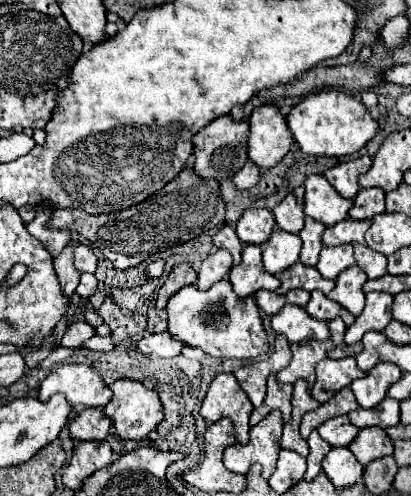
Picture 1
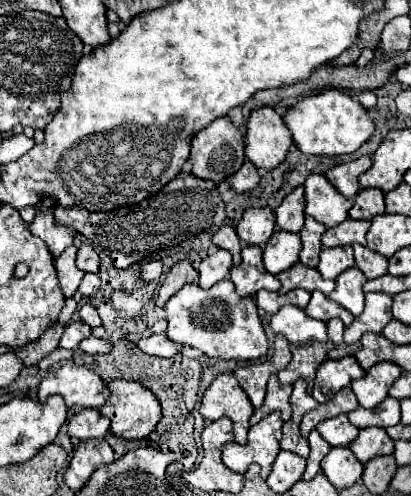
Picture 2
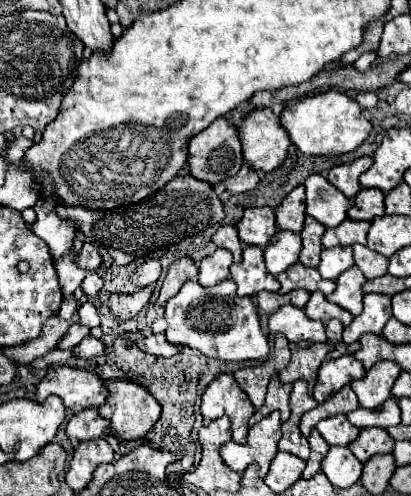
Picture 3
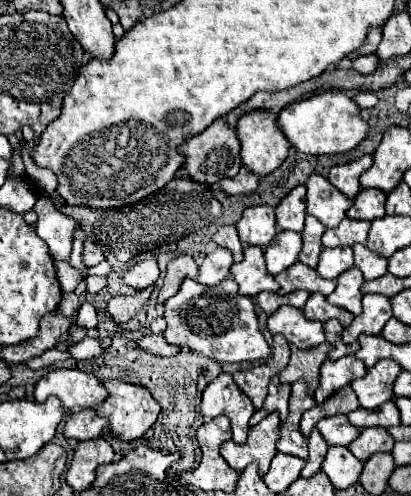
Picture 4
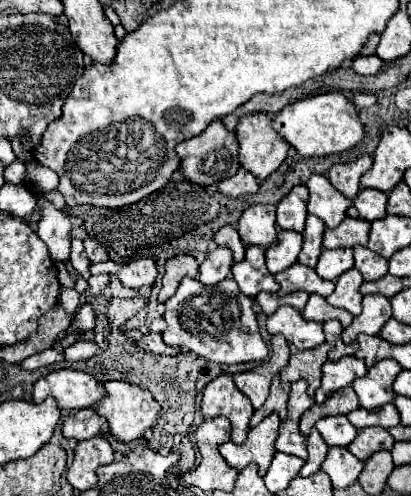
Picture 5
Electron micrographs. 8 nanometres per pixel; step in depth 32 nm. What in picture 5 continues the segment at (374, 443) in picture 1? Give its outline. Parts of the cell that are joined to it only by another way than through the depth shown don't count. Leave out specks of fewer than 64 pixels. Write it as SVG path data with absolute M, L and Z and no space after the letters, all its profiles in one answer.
M362 428L358 436L352 440L348 450L358 458L358 460L368 460L374 452L380 450L390 450L394 446L394 438L384 430L384 428Z

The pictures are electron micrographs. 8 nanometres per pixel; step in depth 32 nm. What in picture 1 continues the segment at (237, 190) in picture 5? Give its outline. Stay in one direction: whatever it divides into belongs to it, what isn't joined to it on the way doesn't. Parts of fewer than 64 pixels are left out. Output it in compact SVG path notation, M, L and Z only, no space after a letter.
M248 160L244 168L232 176L232 182L236 184L238 190L246 190L252 188L258 182L258 178L260 178L260 168L252 160Z

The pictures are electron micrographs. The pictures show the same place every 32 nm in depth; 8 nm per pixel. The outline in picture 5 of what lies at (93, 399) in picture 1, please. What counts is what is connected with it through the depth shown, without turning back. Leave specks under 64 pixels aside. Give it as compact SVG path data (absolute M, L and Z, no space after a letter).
M54 370L34 384L34 402L54 396L62 410L94 408L104 400L106 390L102 382L80 370Z

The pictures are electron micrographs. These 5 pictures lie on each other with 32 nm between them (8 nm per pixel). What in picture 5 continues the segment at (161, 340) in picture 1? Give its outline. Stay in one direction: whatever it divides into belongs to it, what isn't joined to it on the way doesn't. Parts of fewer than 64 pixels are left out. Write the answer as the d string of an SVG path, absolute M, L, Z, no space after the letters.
M150 332L142 340L138 340L138 346L142 346L146 352L162 354L162 356L172 356L172 354L178 354L180 352L180 348L174 348L174 346L164 344L162 334L156 334L156 332Z

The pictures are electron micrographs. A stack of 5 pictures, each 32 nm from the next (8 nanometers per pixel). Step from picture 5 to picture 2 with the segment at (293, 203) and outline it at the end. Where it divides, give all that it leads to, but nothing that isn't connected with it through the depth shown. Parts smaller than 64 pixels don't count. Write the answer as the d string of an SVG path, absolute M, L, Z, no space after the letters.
M298 186L274 210L276 224L286 232L300 232L304 226L304 188Z

